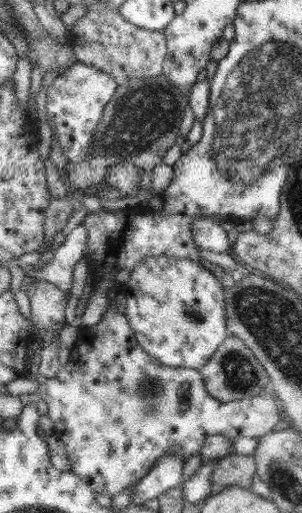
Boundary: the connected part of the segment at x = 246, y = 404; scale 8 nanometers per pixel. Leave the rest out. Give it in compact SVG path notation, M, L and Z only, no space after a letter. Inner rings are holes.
M108 309L96 325L81 325L78 330L69 362L61 366L56 377L39 376L36 395L48 405L48 417L54 422L52 435L66 448L70 472L86 481L94 494L112 497L124 493L128 487L136 486L160 457L166 457L174 449L180 449L185 462L200 453L200 447L210 436L257 439L282 426L280 407L269 391L241 400L221 402L214 399L207 392L199 370L170 367L148 355L138 345L126 316L117 309Z

